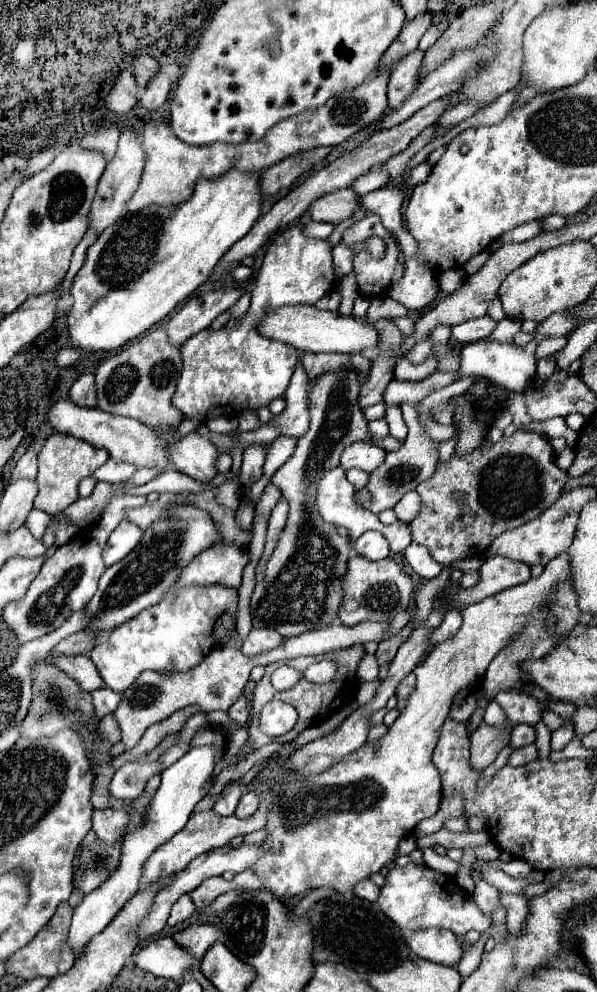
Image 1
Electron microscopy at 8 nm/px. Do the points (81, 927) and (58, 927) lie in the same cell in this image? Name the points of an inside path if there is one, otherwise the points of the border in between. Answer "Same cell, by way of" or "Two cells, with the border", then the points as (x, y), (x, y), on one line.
Two cells, with the border (73, 909), (73, 916), (69, 927), (68, 937), (66, 938), (65, 947), (67, 947), (67, 949), (70, 950), (70, 952), (73, 952), (75, 955)

